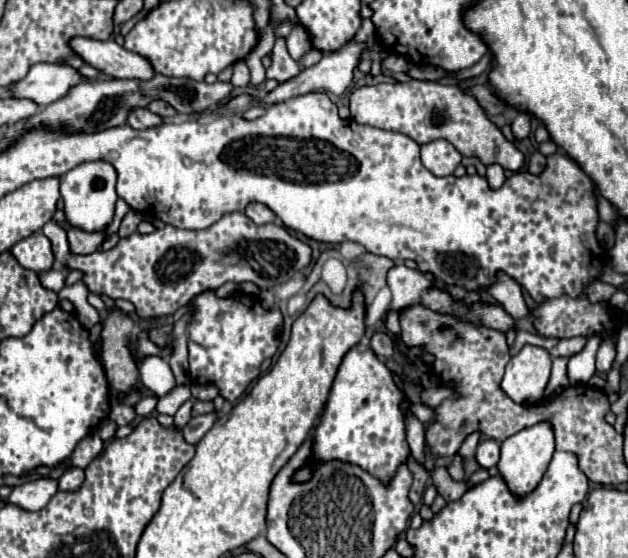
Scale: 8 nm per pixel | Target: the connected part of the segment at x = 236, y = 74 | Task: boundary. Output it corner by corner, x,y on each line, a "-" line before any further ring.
237,61
235,63
235,71
233,71
233,77
231,77
231,83
235,87
245,87
249,85
249,69
243,61

